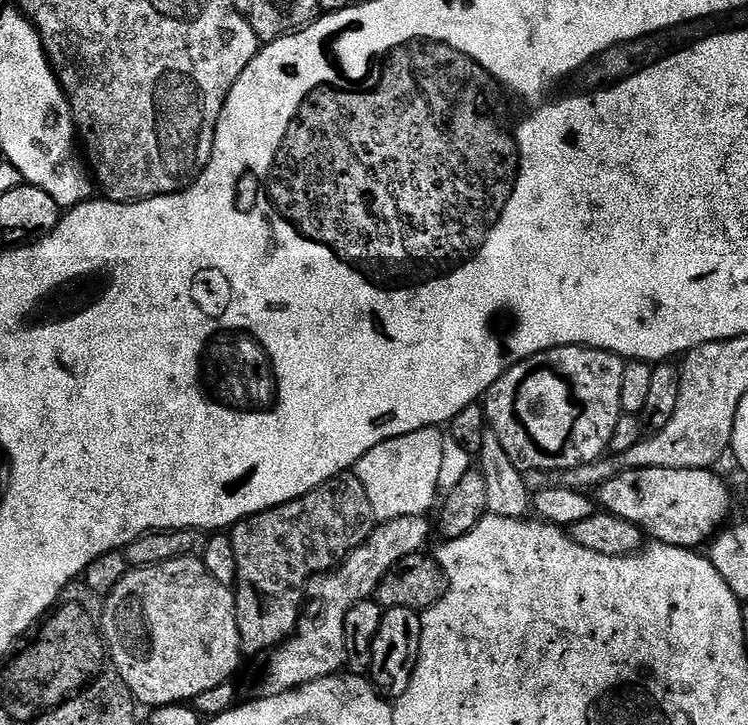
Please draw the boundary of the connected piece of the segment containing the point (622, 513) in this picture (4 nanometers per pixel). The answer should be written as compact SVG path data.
M628 468L617 471L613 480L600 485L598 504L603 511L612 512L638 526L645 537L653 541L696 550L707 545L729 519L732 492L727 482L712 468Z

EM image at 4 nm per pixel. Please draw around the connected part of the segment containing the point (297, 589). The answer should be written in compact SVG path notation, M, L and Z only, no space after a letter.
M346 471L341 476L330 478L325 484L318 486L314 490L310 490L306 495L298 497L297 500L291 500L282 506L274 506L265 512L247 516L246 519L232 525L230 535L232 537L232 545L234 546L234 558L238 558L238 578L234 585L234 591L236 594L236 621L238 622L238 630L240 631L241 649L245 653L264 652L263 654L268 654L271 653L272 649L284 643L296 631L296 624L302 615L302 605L306 600L308 581L313 580L315 576L331 572L333 568L339 568L343 564L344 559L354 549L362 546L366 542L366 538L370 538L370 534L376 529L377 523L374 509L370 506L370 497L366 495L366 489L362 487L362 482L358 482L358 478L351 471Z

